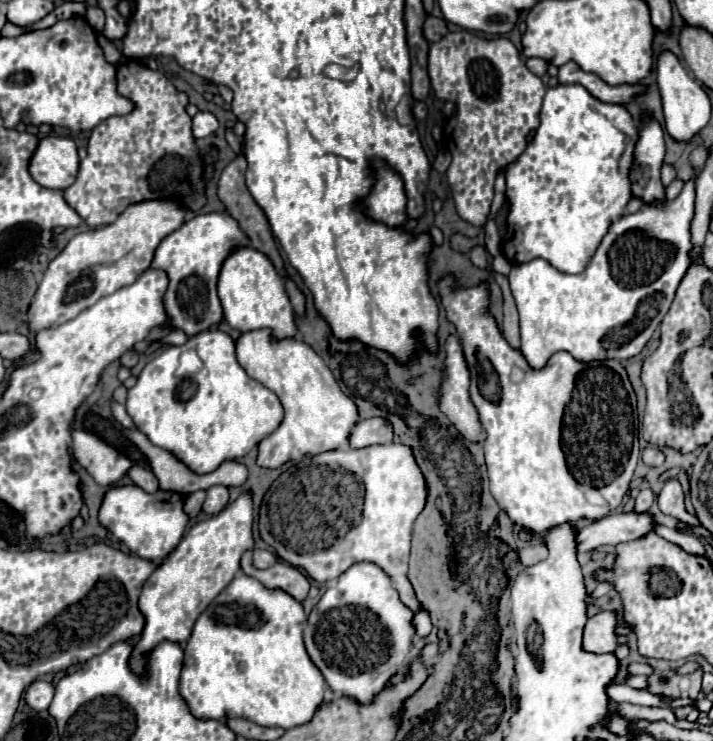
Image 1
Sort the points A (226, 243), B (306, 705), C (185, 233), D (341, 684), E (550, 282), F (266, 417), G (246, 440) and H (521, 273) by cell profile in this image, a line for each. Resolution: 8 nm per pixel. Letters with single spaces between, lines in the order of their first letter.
A C
B
D
E H
F G

